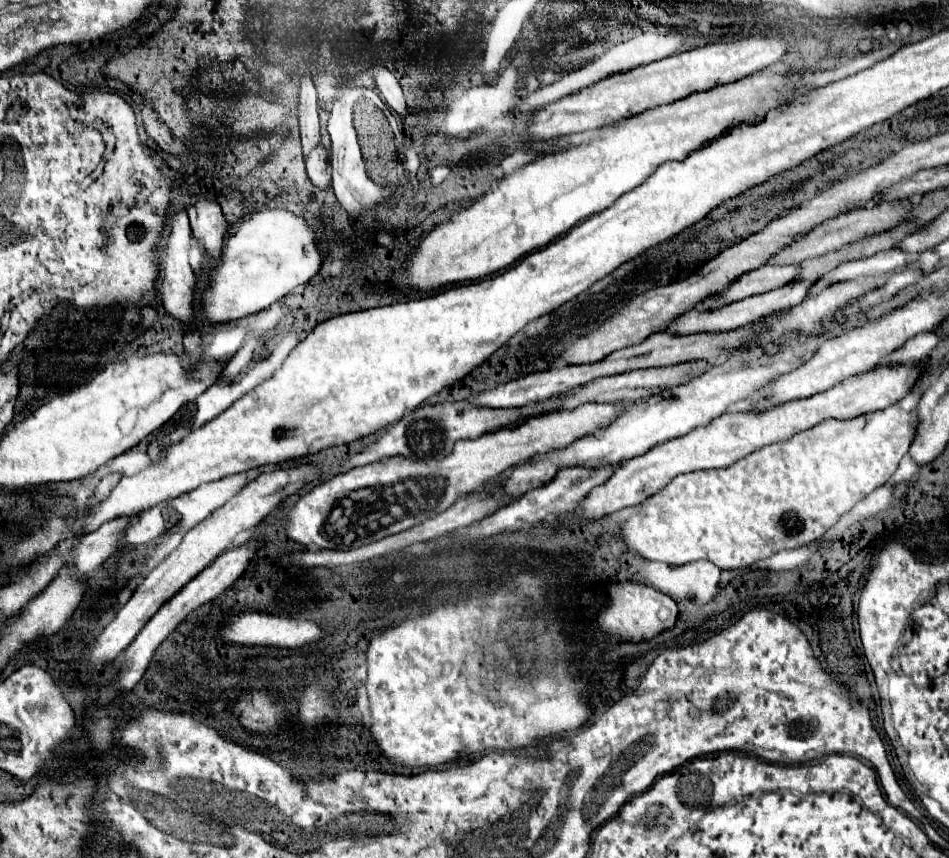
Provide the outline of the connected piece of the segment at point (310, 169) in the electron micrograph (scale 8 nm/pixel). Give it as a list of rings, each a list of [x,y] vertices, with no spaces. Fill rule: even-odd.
[[[317,146],[307,158],[307,176],[319,190],[327,190],[331,186],[331,164],[323,146]]]

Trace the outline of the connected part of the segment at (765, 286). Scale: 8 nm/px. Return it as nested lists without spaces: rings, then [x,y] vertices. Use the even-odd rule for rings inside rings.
[[[769,264],[765,268],[759,268],[755,272],[745,274],[741,280],[731,284],[725,292],[703,300],[697,306],[697,310],[701,310],[701,312],[719,310],[727,302],[733,302],[733,300],[739,300],[739,298],[745,298],[745,296],[751,296],[751,294],[759,294],[759,292],[769,292],[771,288],[779,288],[779,286],[791,282],[795,274],[797,274],[797,266]]]

